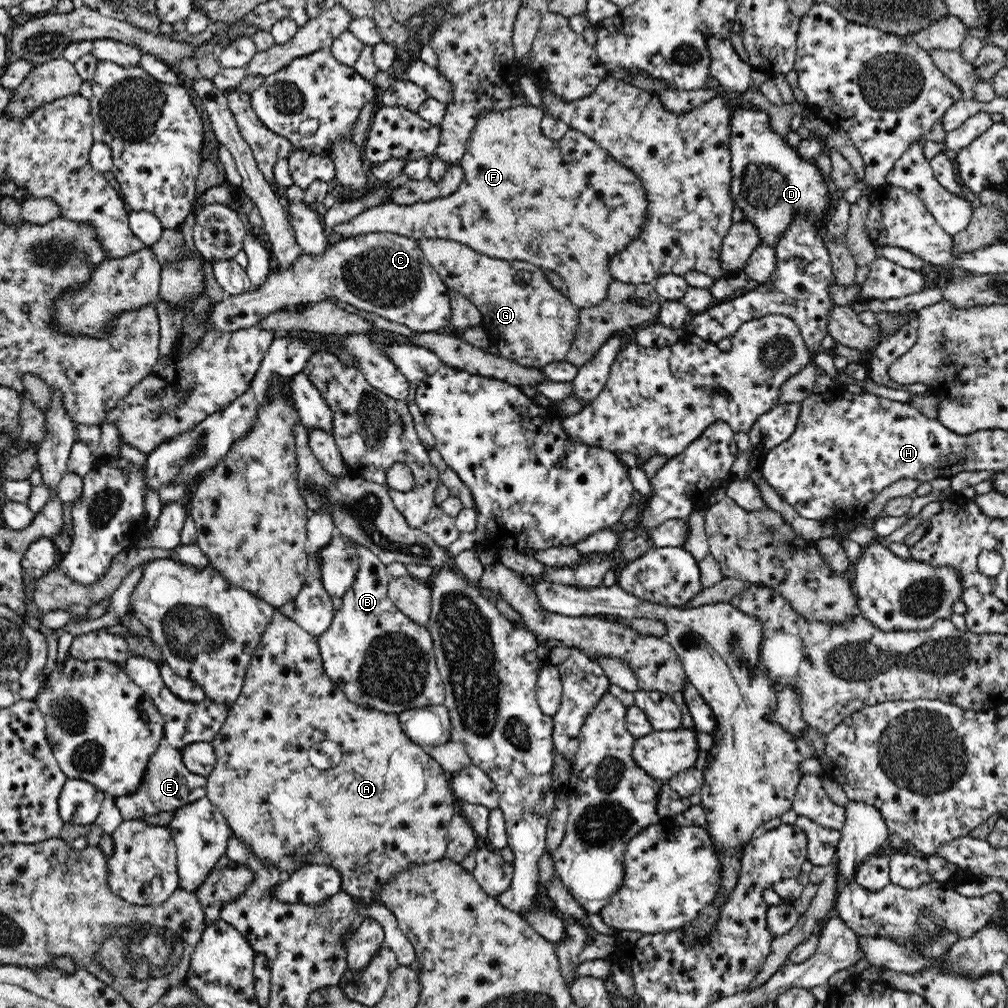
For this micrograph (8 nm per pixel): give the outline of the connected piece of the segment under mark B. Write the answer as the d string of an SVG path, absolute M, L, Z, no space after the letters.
M358 545L358 553L360 553L360 569L357 580L342 598L344 604L335 611L333 624L327 632L317 638L325 673L344 693L347 700L386 714L392 712L397 715L411 708L444 705L445 689L437 667L431 633L427 628L420 627L408 619L392 603L388 595L392 579L387 566L364 546Z

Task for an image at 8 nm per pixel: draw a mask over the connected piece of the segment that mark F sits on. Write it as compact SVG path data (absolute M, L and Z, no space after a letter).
M531 105L512 106L504 108L504 110L482 110L476 118L476 126L470 133L470 140L466 146L464 156L458 162L463 170L463 182L459 187L451 192L448 196L439 199L429 200L428 202L418 201L411 205L399 205L391 201L384 204L378 204L372 208L366 209L359 216L352 218L349 222L335 228L337 238L345 238L360 233L369 232L392 232L402 236L408 236L416 239L446 239L453 240L475 251L484 253L486 256L498 258L506 261L526 261L541 269L548 269L560 274L567 286L567 297L579 308L592 308L592 306L600 306L606 296L608 296L608 288L610 282L614 280L614 275L610 272L610 262L614 256L618 256L620 252L624 252L640 234L644 231L647 222L650 203L648 203L648 195L646 195L646 187L642 183L642 179L632 172L626 165L621 164L616 158L601 148L592 138L584 133L570 127L566 134L560 140L550 140L543 135L541 129L541 119L543 111Z

